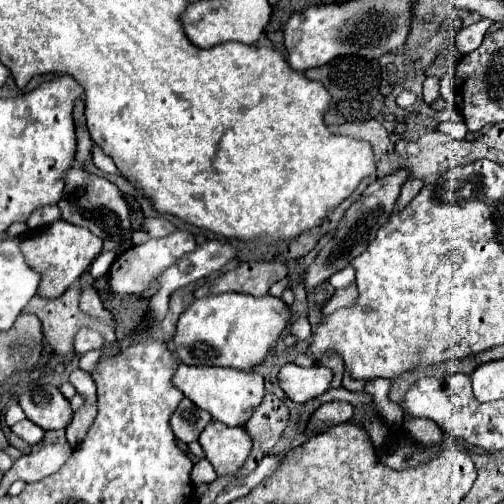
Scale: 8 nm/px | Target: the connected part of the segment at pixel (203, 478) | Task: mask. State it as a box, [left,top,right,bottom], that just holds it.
[192,458,216,486]

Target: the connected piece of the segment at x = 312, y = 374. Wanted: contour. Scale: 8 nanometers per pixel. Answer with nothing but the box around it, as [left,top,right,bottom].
[278,364,332,404]

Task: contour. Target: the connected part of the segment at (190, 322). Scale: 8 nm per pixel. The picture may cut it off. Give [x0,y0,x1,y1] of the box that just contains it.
[174,294,292,370]

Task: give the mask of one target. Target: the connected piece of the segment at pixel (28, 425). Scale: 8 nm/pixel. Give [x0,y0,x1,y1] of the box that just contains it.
[12,420,44,446]

